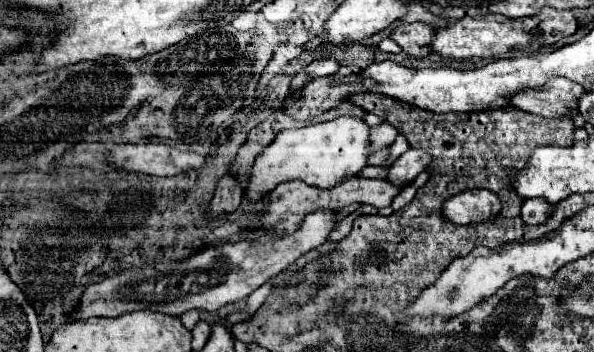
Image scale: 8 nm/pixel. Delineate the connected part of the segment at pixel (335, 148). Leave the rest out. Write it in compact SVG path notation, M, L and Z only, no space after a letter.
M341 116L329 122L303 126L299 130L283 130L277 134L273 144L261 156L257 156L247 192L251 200L259 200L263 194L271 192L279 182L295 178L317 188L331 188L351 176L357 176L357 172L367 168L369 156L371 128L357 116Z

